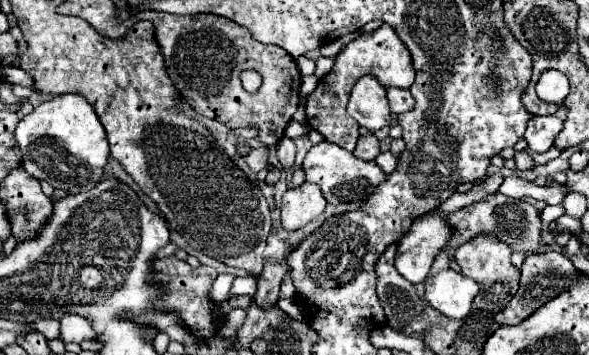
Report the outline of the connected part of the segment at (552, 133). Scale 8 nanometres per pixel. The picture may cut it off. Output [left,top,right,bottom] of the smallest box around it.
[524,108,566,154]

